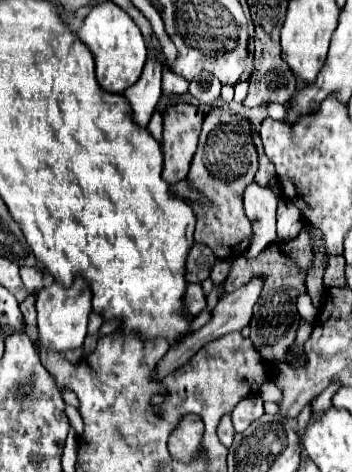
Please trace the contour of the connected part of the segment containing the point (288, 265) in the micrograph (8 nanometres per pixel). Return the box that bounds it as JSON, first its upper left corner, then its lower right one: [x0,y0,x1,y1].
[225,229,315,363]

